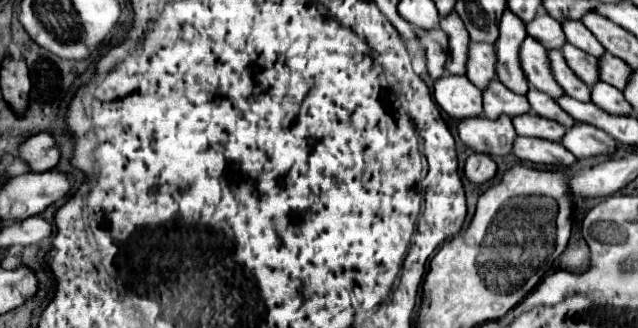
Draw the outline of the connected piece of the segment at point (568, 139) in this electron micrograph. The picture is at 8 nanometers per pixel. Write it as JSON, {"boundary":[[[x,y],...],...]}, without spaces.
{"boundary":[[[574,123],[566,131],[566,135],[560,139],[560,143],[578,159],[600,155],[600,153],[610,153],[616,149],[616,141],[612,137],[608,137],[598,127],[586,125],[586,123]]]}

